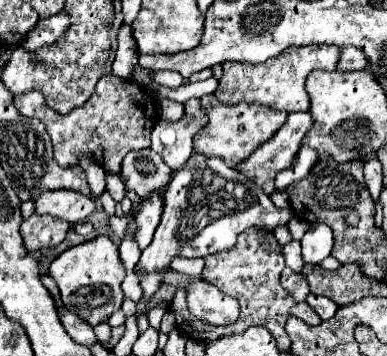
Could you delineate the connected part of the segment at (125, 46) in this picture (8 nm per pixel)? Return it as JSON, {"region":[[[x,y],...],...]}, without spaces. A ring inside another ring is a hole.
{"region":[[[122,24],[118,32],[118,52],[116,52],[116,60],[112,66],[112,74],[116,74],[120,80],[128,80],[136,64],[138,64],[138,52],[132,40],[130,26]]]}

